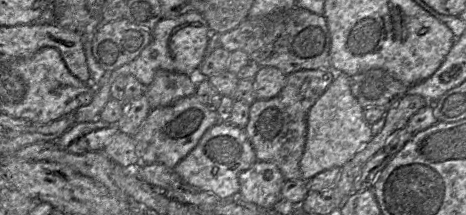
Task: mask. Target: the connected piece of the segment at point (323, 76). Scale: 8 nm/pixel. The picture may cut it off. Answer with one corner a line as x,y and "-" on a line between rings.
333,69
299,70
287,75
286,85
271,99
255,100
249,109
246,135
258,161
274,163
285,180
301,179
300,160
306,137
308,113
317,99
329,87
336,72

